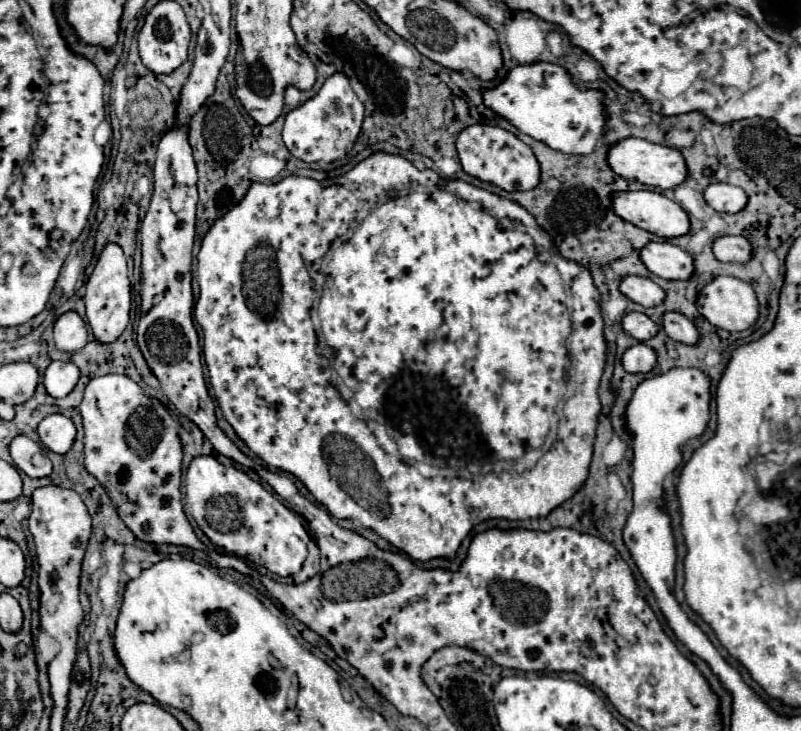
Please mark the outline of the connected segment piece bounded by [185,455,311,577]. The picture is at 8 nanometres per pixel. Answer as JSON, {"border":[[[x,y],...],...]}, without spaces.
{"border":[[[205,455],[195,457],[185,475],[185,499],[191,507],[191,517],[203,529],[203,533],[215,545],[227,549],[227,553],[233,553],[241,559],[249,559],[255,565],[265,567],[267,571],[279,577],[289,577],[301,569],[307,557],[307,543],[311,541],[309,533],[303,529],[295,511],[287,509],[279,499],[275,499],[269,491],[265,491],[263,485],[253,481],[247,473],[235,467],[225,467],[215,457],[205,457]]]}

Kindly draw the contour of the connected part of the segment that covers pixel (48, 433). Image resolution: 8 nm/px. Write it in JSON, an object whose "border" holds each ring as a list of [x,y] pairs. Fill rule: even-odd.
{"border":[[[49,415],[37,427],[41,443],[51,449],[53,453],[67,453],[75,441],[75,425],[65,415]]]}

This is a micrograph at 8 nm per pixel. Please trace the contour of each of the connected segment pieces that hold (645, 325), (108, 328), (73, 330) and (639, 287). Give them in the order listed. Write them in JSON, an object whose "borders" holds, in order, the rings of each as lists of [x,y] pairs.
{"borders":[[[[627,313],[623,319],[623,327],[629,335],[633,335],[639,341],[647,341],[659,331],[657,323],[653,323],[645,313]]],[[[107,243],[103,247],[93,273],[87,279],[85,307],[87,307],[87,321],[97,341],[111,343],[125,331],[131,309],[131,283],[127,277],[127,261],[123,249],[117,243]]],[[[67,311],[63,313],[57,321],[55,321],[55,345],[61,351],[79,351],[87,345],[87,329],[85,329],[85,321],[75,313],[75,311]]],[[[637,275],[623,277],[621,291],[631,301],[635,301],[643,307],[657,307],[657,305],[661,305],[661,301],[665,301],[665,291],[647,277],[637,277]]]]}

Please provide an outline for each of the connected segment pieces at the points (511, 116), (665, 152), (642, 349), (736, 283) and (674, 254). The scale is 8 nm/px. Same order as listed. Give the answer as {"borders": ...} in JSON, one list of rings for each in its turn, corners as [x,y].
{"borders":[[[[557,63],[513,67],[501,85],[483,93],[483,101],[489,109],[511,121],[519,131],[551,149],[571,155],[593,153],[607,125],[605,93],[599,89],[579,89],[573,83],[571,73]]],[[[633,137],[623,139],[615,147],[611,147],[607,161],[617,175],[621,175],[625,179],[637,179],[643,185],[651,185],[651,187],[657,187],[663,191],[681,185],[689,173],[679,149],[655,145],[655,143],[649,143],[645,139],[633,139]]],[[[637,343],[635,347],[627,349],[623,355],[623,367],[627,373],[649,373],[655,365],[657,353],[643,343]]],[[[715,277],[707,287],[701,289],[697,297],[697,309],[711,325],[725,331],[745,331],[759,317],[759,301],[755,289],[737,277]]],[[[667,241],[645,245],[641,259],[651,273],[669,281],[687,281],[693,275],[693,257]]]]}

